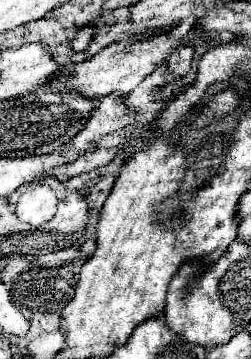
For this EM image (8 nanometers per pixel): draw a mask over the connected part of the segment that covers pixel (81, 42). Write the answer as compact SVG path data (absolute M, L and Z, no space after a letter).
M85 26L85 28L81 28L79 30L79 34L75 36L75 40L71 42L73 44L73 50L77 50L77 52L83 52L83 50L87 50L89 48L89 44L93 42L93 38L95 38L95 28L93 26Z

